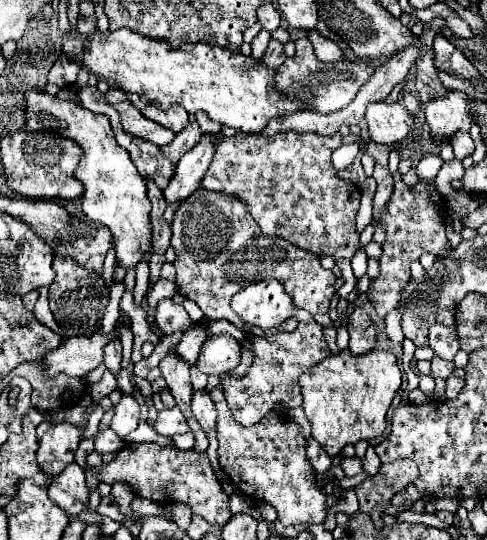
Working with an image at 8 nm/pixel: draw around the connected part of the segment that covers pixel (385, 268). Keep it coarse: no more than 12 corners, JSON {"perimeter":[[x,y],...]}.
{"perimeter":[[435,179],[397,181],[381,215],[381,273],[367,299],[399,305],[409,265],[449,253]]}

